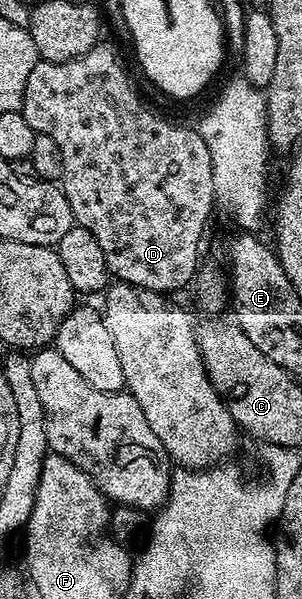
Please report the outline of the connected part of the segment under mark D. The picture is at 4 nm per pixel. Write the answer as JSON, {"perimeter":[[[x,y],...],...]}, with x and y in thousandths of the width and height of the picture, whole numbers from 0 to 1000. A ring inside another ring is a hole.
{"perimeter":[[[354,70],[318,73],[285,90],[232,104],[166,104],[129,98],[86,134],[73,185],[86,204],[99,204],[99,210],[119,222],[179,230],[179,237],[192,237],[192,250],[205,250],[205,284],[212,285],[205,312],[212,329],[232,337],[232,359],[262,379],[298,384],[298,391],[325,397],[325,411],[338,411],[338,424],[351,424],[351,444],[361,456],[387,469],[440,474],[447,481],[480,481],[500,487],[573,491],[570,487],[616,479],[619,474],[626,479],[656,454],[649,439],[662,434],[662,399],[672,397],[675,379],[702,361],[702,341],[719,339],[695,250],[675,232],[662,229],[659,219],[646,212],[619,214],[609,207],[566,207],[550,195],[526,194],[450,155],[450,147],[437,142],[437,127],[411,115],[411,100],[397,95],[394,83]]]}

